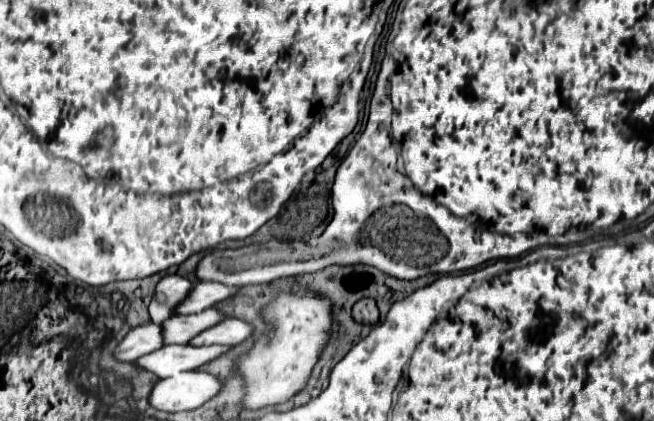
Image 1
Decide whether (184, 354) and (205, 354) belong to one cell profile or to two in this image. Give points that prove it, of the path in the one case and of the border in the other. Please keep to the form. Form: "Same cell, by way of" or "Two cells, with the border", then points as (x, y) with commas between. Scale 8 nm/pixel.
Same cell, by way of (194, 354)

